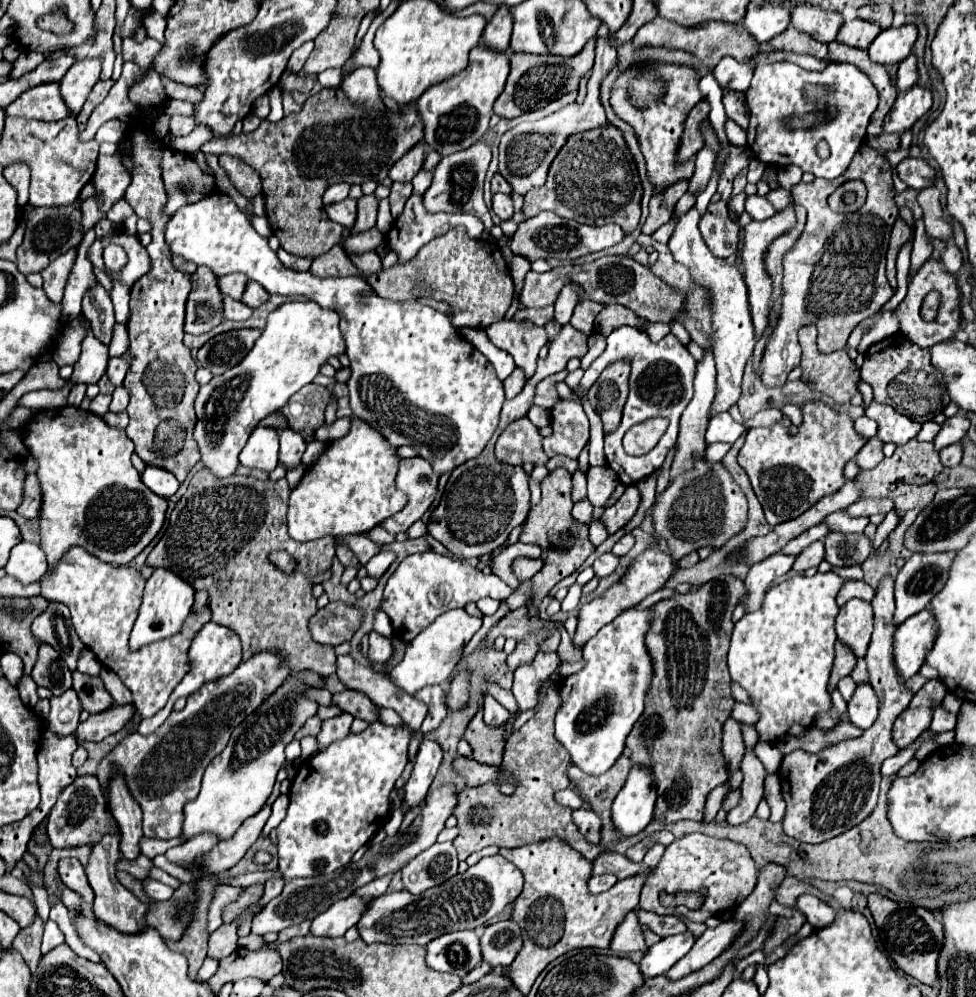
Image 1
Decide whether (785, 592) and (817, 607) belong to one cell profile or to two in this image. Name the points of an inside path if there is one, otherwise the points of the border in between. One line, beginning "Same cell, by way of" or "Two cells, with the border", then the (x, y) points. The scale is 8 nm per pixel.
Same cell, by way of (804, 588), (817, 604)

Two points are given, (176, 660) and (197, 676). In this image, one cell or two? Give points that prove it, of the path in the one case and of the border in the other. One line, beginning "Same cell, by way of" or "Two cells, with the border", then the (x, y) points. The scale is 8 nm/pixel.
Two cells, with the border (140, 718), (151, 718), (165, 707), (174, 689), (190, 672), (191, 667), (187, 652), (192, 644), (192, 639), (211, 620)

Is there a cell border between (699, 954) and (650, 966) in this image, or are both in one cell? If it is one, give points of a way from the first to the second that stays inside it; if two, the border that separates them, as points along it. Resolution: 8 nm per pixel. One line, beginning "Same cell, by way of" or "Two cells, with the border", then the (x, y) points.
Two cells, with the border (665, 975), (672, 968), (672, 965), (676, 964), (676, 961), (679, 961), (688, 953), (695, 943), (695, 938)

